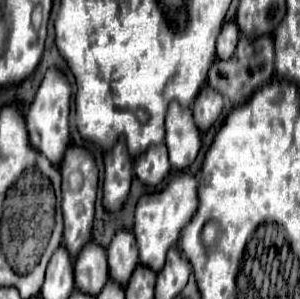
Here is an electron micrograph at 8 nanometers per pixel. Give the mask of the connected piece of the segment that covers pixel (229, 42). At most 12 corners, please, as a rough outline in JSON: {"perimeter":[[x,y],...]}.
{"perimeter":[[227,22],[217,40],[217,58],[229,60],[239,40],[235,22]]}

